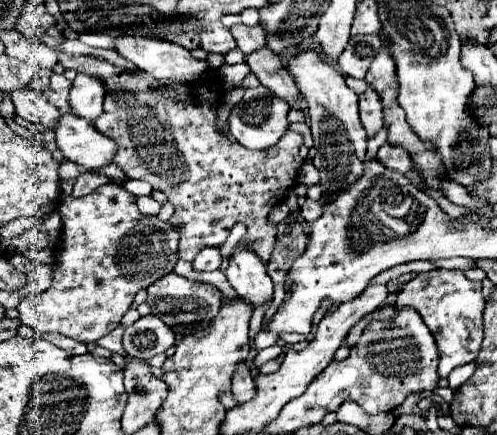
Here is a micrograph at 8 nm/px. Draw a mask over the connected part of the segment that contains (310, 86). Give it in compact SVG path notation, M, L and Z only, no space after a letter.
M308 49L288 59L284 69L292 75L300 95L308 103L308 119L314 137L314 165L320 169L320 185L324 195L336 191L362 171L362 161L366 155L366 131L358 119L358 95L348 89L340 71L336 71L318 51Z

